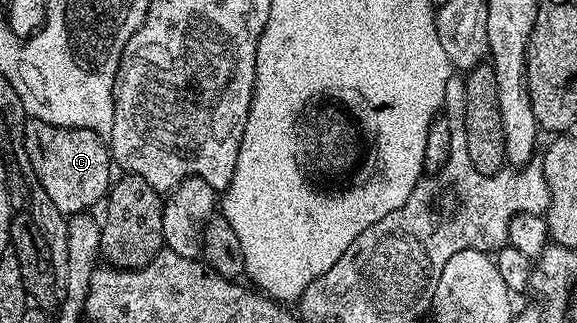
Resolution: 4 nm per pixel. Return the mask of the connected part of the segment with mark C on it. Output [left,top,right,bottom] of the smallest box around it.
[23,120,115,216]

